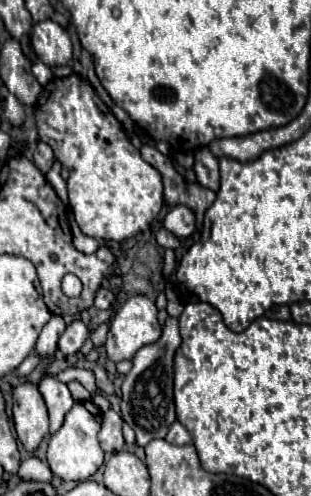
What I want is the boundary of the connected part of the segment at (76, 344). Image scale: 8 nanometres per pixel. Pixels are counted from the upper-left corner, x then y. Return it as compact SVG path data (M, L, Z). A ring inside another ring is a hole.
M75 319L59 339L59 351L65 355L75 355L89 337L89 329L81 319Z

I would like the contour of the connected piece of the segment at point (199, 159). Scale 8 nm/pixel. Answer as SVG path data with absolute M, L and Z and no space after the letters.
M207 147L195 153L195 175L201 187L207 187L215 193L219 191L219 163Z

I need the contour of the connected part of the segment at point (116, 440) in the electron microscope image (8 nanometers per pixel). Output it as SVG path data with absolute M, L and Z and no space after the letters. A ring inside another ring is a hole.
M111 409L103 415L103 425L101 425L101 431L99 431L99 445L105 453L123 451L125 441L123 441L121 427L123 427L123 419L121 419L119 413L115 413Z

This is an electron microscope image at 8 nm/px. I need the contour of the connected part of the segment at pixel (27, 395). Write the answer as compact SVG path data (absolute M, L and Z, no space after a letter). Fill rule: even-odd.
M19 385L13 391L13 423L17 439L23 447L33 453L41 439L49 433L47 407L37 391L37 385Z

